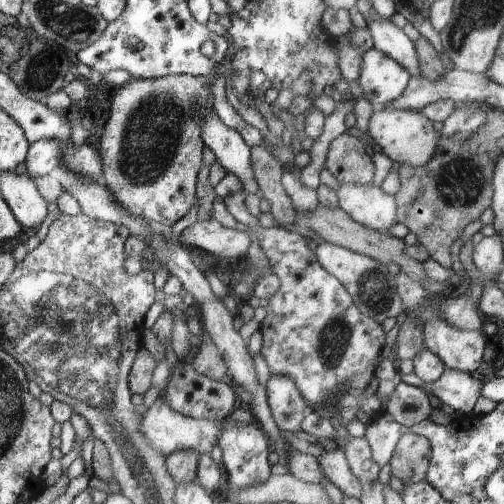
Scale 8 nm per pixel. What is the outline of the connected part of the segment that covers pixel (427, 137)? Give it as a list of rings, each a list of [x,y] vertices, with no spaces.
[[[375,108],[369,122],[372,144],[384,152],[393,162],[421,167],[434,158],[440,147],[441,133],[436,131],[434,123],[422,112],[402,111],[398,109]]]

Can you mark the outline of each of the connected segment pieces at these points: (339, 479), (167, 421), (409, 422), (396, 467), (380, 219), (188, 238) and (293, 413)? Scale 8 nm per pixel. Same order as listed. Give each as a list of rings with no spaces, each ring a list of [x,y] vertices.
[[[342,448],[323,450],[317,458],[321,471],[328,480],[335,484],[346,497],[360,498],[362,485],[350,470],[345,452]]]
[[[162,396],[156,399],[142,416],[144,419],[141,420],[141,432],[149,438],[149,444],[160,449],[166,458],[173,452],[185,450],[196,451],[200,456],[208,455],[212,448],[220,443],[224,431],[223,424],[219,421],[184,416]]]
[[[402,383],[382,398],[382,404],[395,421],[410,427],[428,419],[433,410],[424,389]]]
[[[412,431],[402,435],[389,462],[391,476],[400,478],[404,485],[424,481],[431,452],[426,437]]]
[[[341,184],[338,188],[339,208],[355,221],[381,233],[397,224],[396,196],[386,194],[374,185]]]
[[[210,218],[197,220],[187,227],[180,236],[187,248],[200,248],[220,258],[244,258],[250,248],[250,236],[238,229],[229,229]]]
[[[270,375],[265,386],[267,403],[281,430],[296,432],[308,414],[309,401],[288,375]]]

